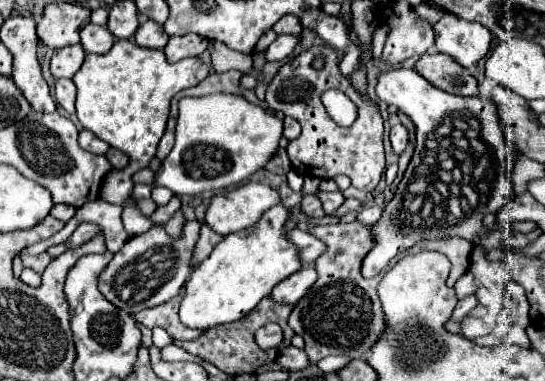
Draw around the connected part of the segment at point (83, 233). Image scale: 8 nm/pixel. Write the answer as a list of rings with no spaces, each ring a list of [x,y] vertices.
[[[81,222],[75,232],[69,236],[69,240],[65,242],[67,248],[75,248],[87,240],[91,240],[95,234],[99,234],[99,226],[97,224],[91,224],[91,222]]]

